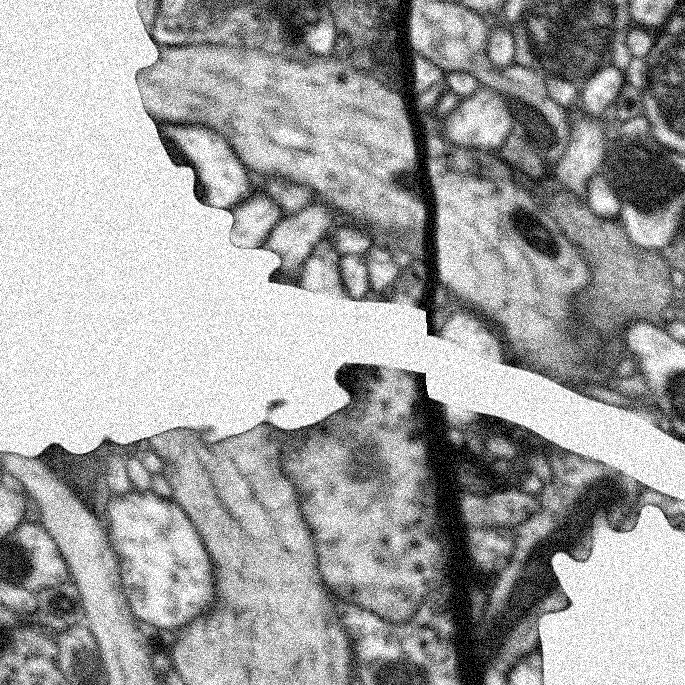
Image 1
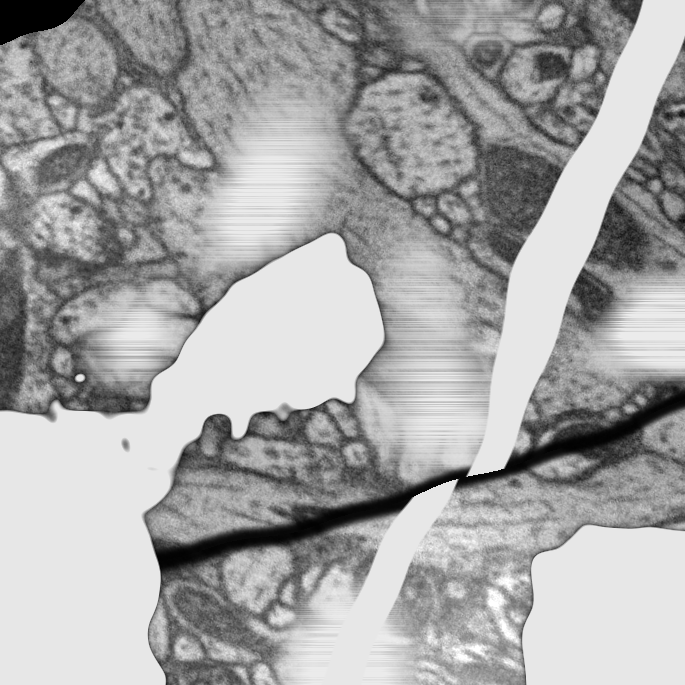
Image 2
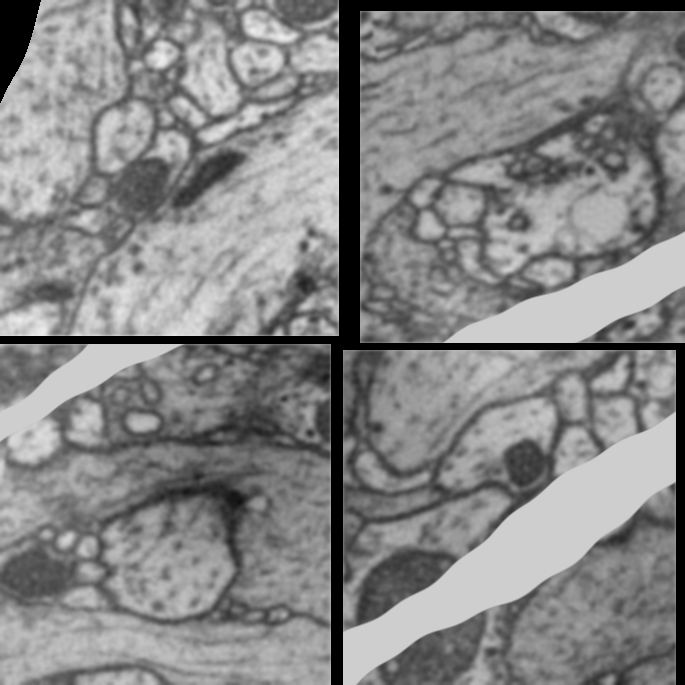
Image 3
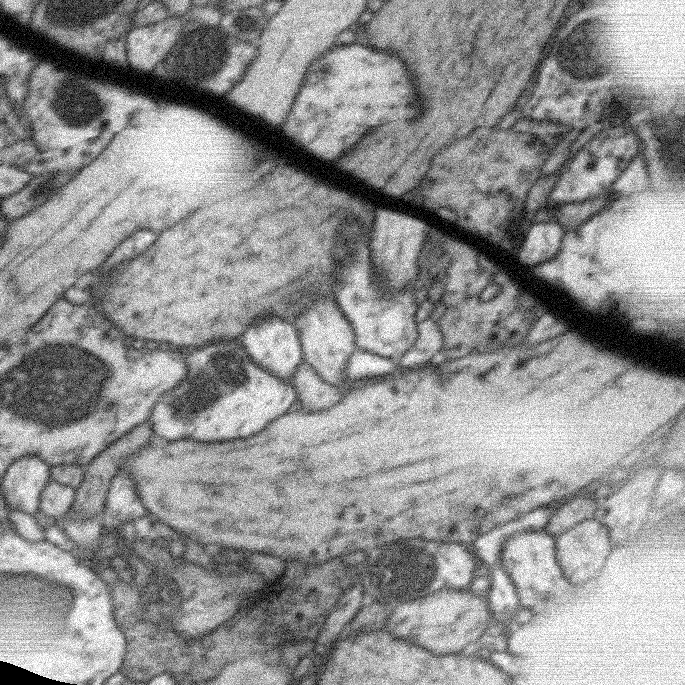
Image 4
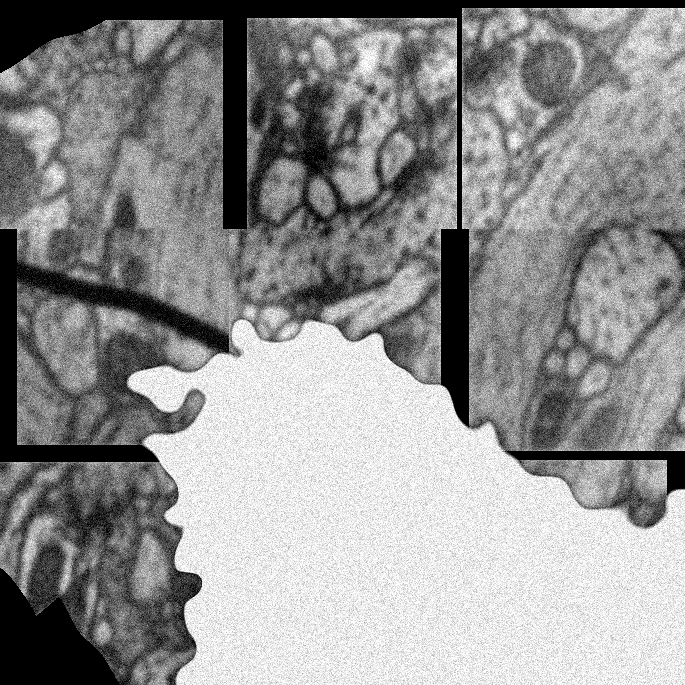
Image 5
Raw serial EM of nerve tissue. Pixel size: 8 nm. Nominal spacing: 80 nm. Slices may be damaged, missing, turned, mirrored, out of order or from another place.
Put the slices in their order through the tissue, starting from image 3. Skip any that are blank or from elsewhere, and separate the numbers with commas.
3, 4, 5, 1, 2

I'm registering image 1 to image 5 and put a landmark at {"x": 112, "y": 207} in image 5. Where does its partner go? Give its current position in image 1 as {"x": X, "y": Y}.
{"x": 549, "y": 228}

